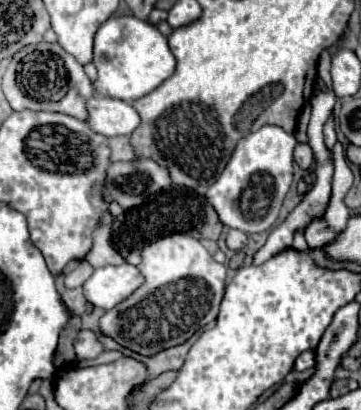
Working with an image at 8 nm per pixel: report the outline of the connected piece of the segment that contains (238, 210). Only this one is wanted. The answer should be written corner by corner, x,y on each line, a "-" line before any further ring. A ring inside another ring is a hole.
262,126
238,142
224,172
206,192
208,202
214,206
224,226
242,232
264,232
272,228
292,184
294,146
294,136
278,126

